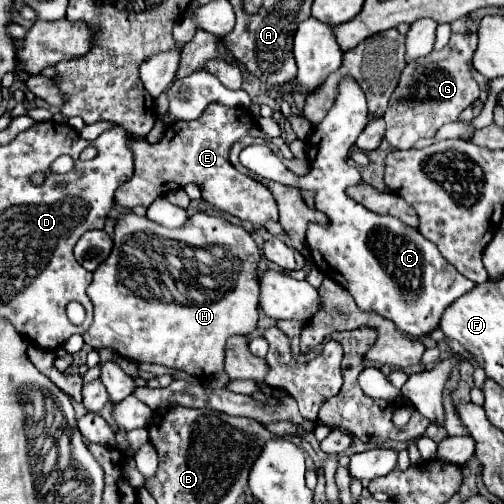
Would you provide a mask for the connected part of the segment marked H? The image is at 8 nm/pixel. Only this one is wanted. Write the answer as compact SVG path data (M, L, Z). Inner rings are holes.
M132 212L124 214L116 222L114 250L108 256L108 260L102 262L100 268L94 270L94 280L88 286L88 296L90 296L92 304L94 304L94 322L84 332L84 342L90 344L92 348L104 348L104 346L112 348L120 356L124 356L128 360L134 360L138 364L154 362L154 364L162 364L162 366L168 366L168 368L176 368L176 370L188 372L188 374L192 374L196 378L208 378L208 376L220 374L220 372L224 372L226 342L232 336L248 336L250 332L254 332L256 322L258 322L258 294L260 294L260 290L258 290L258 276L256 276L258 260L260 260L260 252L258 252L258 246L252 240L252 236L242 226L230 224L224 218L208 216L208 214L194 214L194 216L190 216L186 220L186 224L182 228L168 230L168 228L152 224L148 218L140 218L140 216L132 214Z

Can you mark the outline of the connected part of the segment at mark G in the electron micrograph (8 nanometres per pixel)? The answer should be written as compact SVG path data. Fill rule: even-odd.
M452 34L442 50L432 50L428 56L412 60L402 70L400 82L390 96L386 120L386 136L390 148L408 150L422 138L434 138L442 124L458 120L480 96L480 86L470 72L472 54L476 50L476 34Z

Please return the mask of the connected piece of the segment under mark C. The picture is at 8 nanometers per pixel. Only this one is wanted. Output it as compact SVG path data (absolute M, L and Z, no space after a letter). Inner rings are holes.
M360 86L342 88L326 118L316 124L306 140L310 172L296 176L265 144L253 144L240 152L240 162L250 171L280 184L314 192L316 210L328 216L328 224L312 223L306 231L306 242L316 268L346 288L360 310L376 312L396 324L406 336L422 338L438 328L440 316L448 304L472 290L476 284L466 280L438 248L416 228L404 222L366 210L346 196L346 188L362 181L356 168L348 164L348 150L368 122L368 106Z

